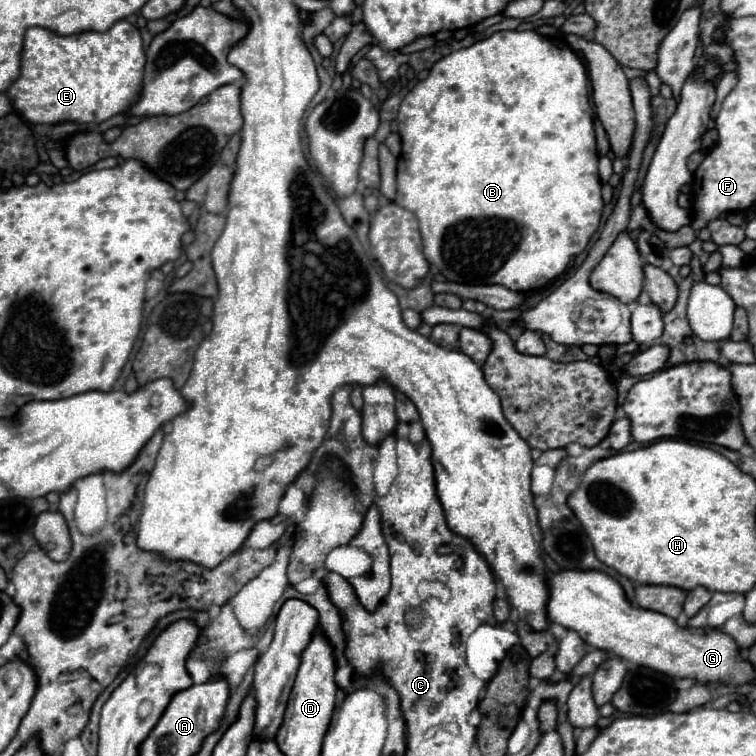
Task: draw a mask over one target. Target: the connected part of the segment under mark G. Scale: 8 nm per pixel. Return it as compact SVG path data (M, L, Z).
M561 571L551 575L547 615L549 621L577 631L589 645L653 671L667 673L669 677L691 677L705 685L743 685L755 677L751 663L739 657L737 643L729 635L717 629L691 635L689 629L679 629L671 617L631 605L625 599L623 587L601 571Z

